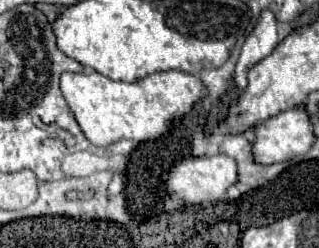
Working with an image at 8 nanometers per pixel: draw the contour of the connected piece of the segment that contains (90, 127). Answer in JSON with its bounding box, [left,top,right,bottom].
[61,71,207,145]

